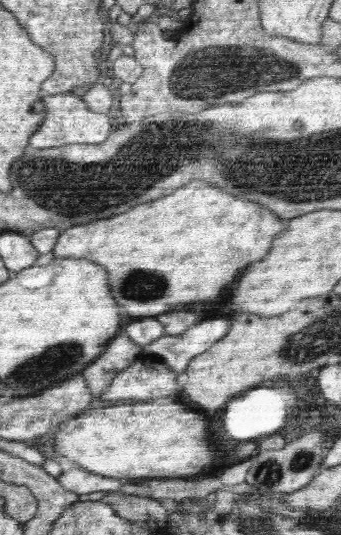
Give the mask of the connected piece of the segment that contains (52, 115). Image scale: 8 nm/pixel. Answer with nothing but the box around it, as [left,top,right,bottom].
[29,92,117,149]

